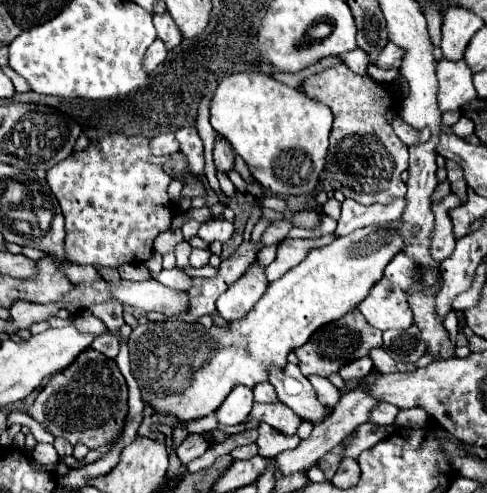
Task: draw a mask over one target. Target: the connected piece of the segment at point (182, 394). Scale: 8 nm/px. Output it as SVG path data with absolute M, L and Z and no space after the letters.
M400 220L386 222L386 224L372 224L354 230L348 236L336 238L332 244L314 248L308 256L288 270L282 278L270 282L264 296L256 302L254 310L250 310L244 318L236 322L228 322L228 326L212 326L204 330L200 324L180 322L180 320L166 320L166 322L148 322L140 324L132 330L128 340L130 360L132 360L132 376L136 378L144 404L150 404L156 414L168 414L188 424L192 420L204 418L218 410L218 406L226 400L234 386L242 384L254 388L260 382L268 382L268 372L272 368L284 368L286 356L308 342L308 338L324 324L336 322L346 312L358 306L360 300L368 296L368 290L382 278L386 264L398 254L404 246L402 232L404 224Z

